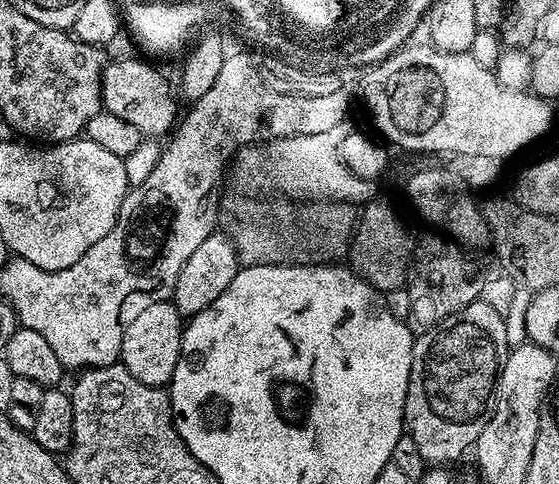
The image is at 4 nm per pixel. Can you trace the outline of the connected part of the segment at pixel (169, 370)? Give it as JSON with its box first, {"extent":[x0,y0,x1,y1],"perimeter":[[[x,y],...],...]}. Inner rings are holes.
{"extent":[119,302,184,388],"perimeter":[[[164,302],[141,310],[141,314],[134,316],[123,330],[119,360],[127,367],[129,374],[133,374],[137,382],[145,382],[145,386],[163,388],[170,385],[177,358],[181,354],[184,327],[184,317],[180,316],[174,303]]]}

